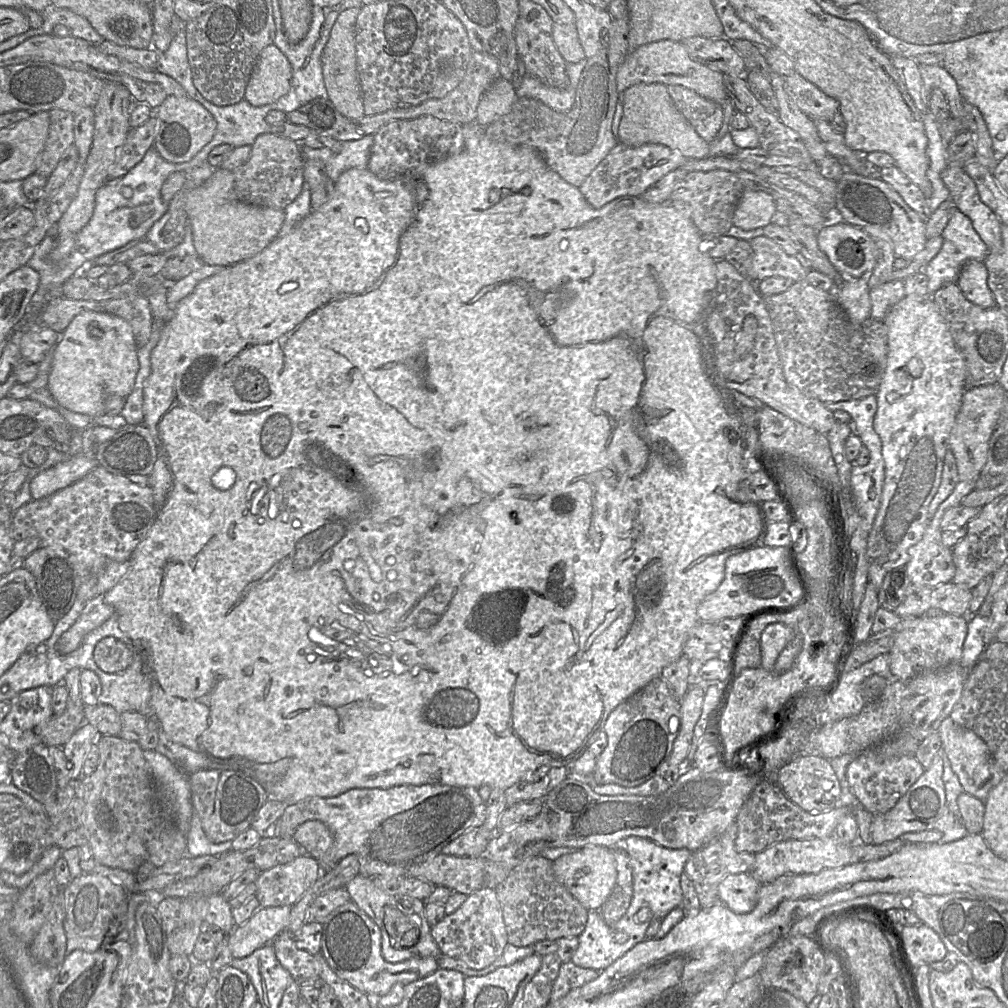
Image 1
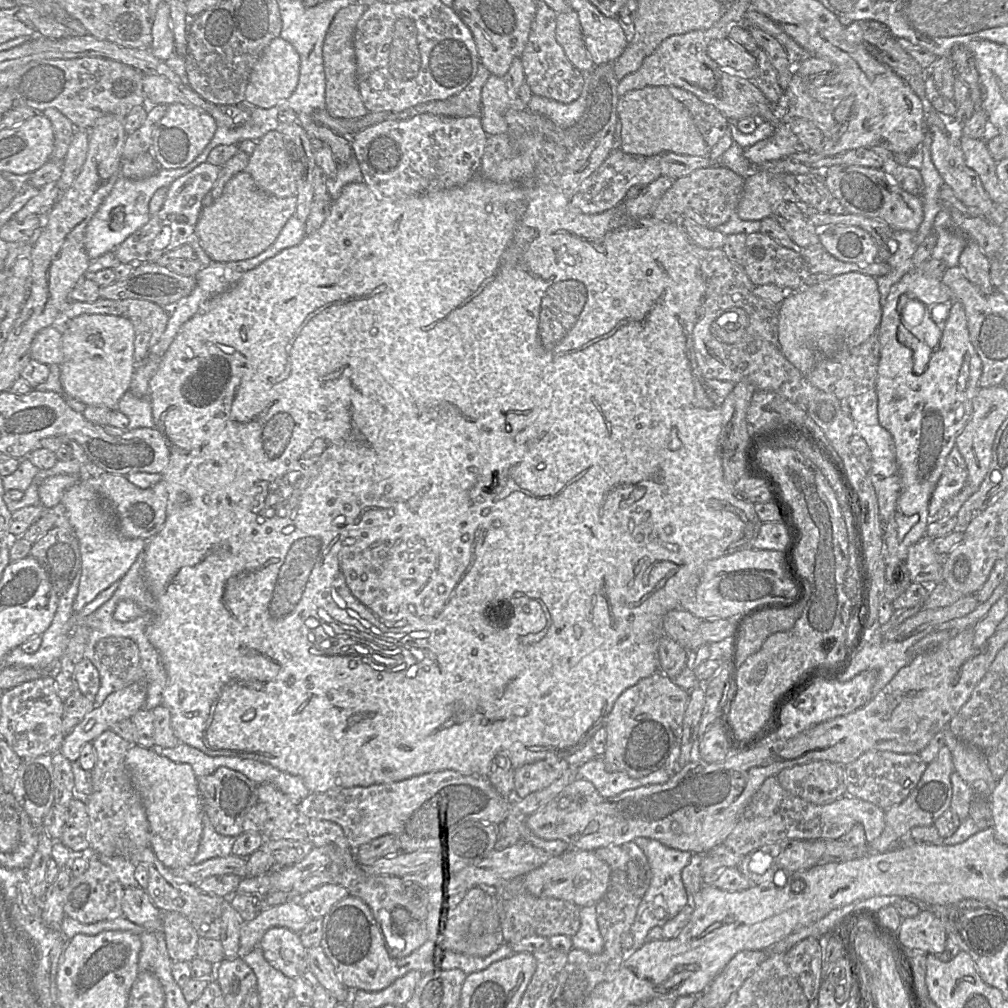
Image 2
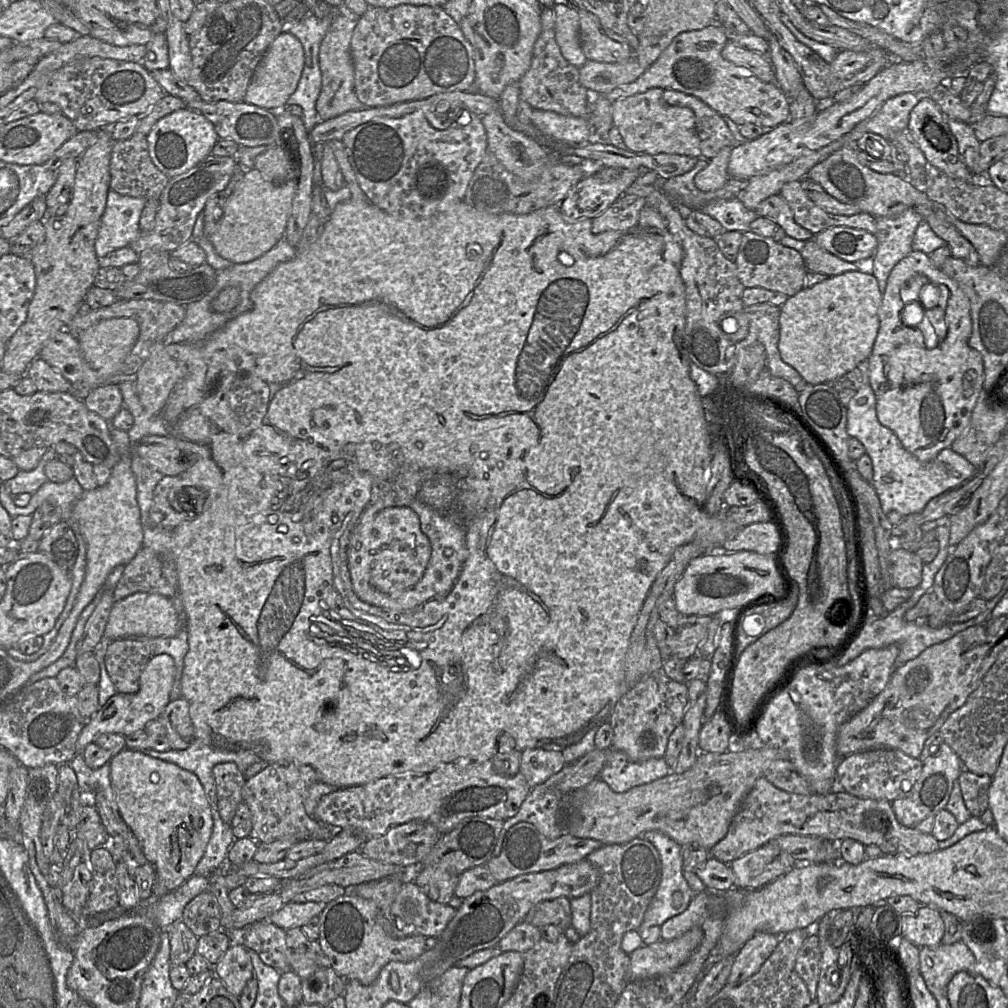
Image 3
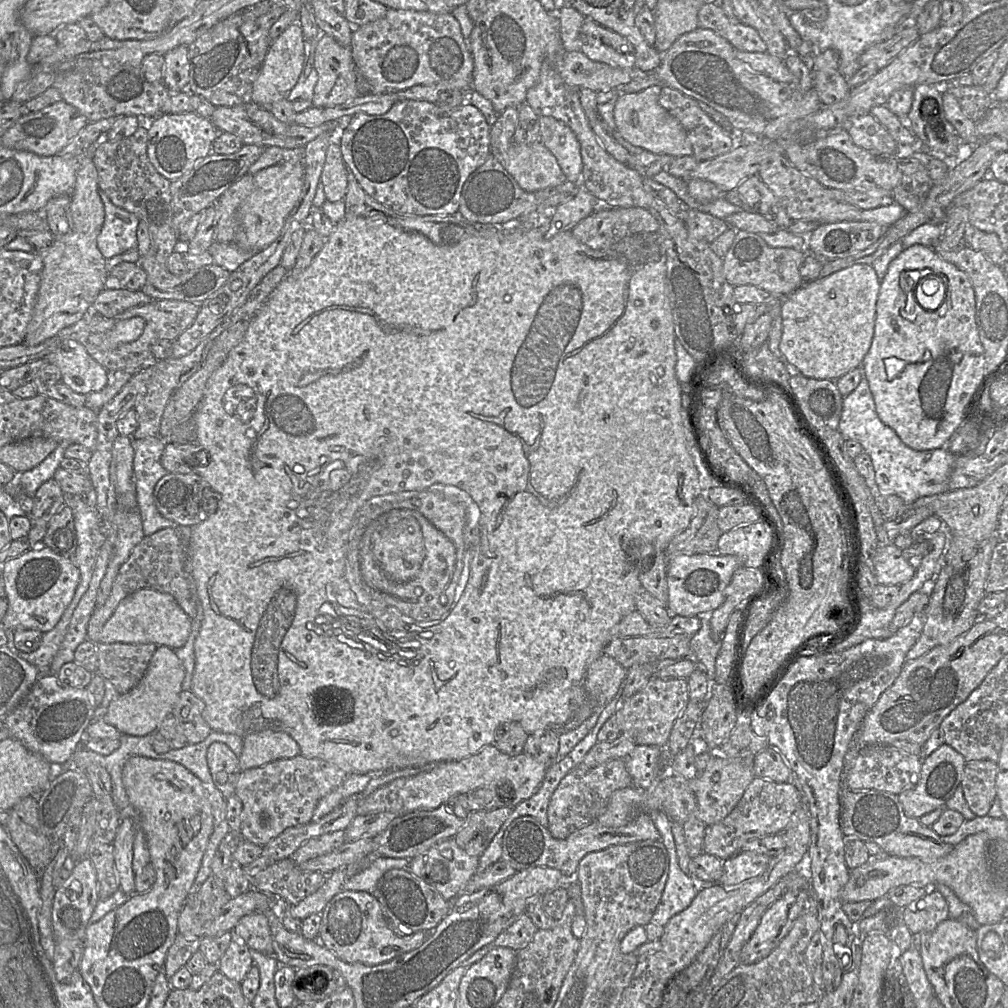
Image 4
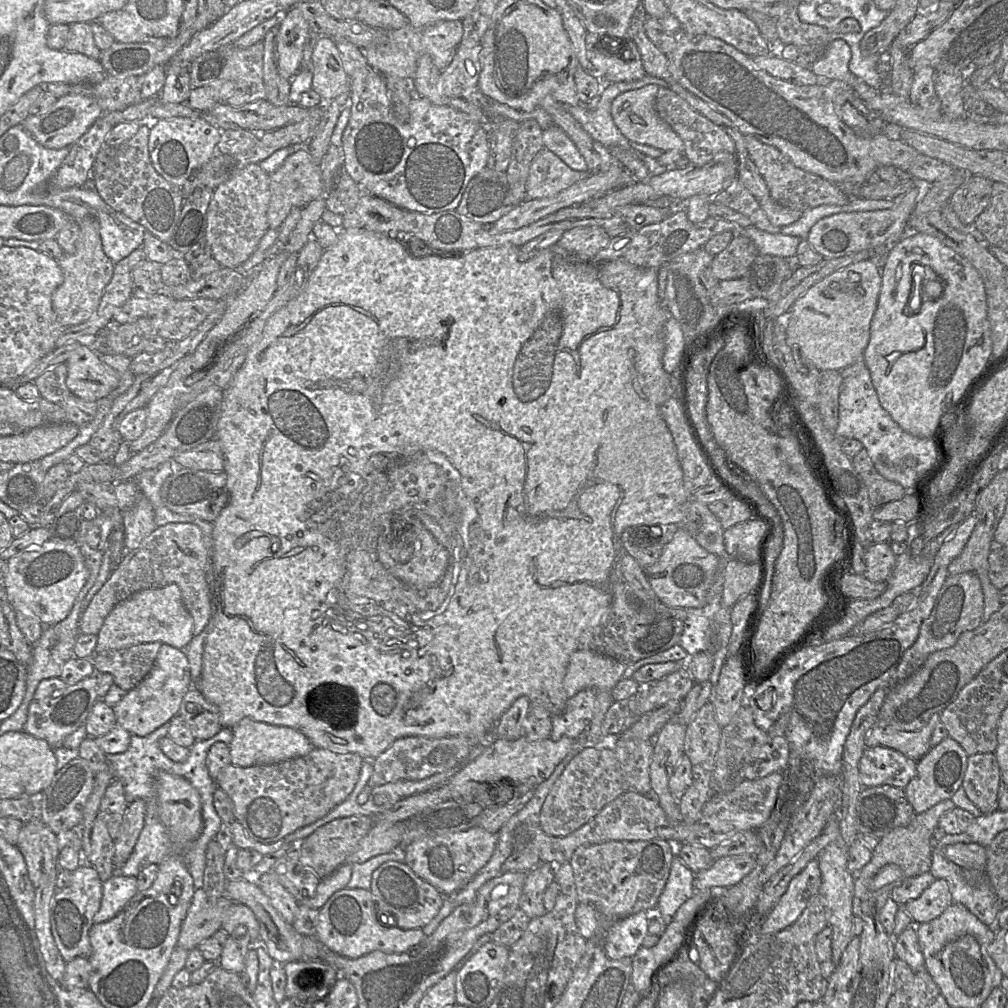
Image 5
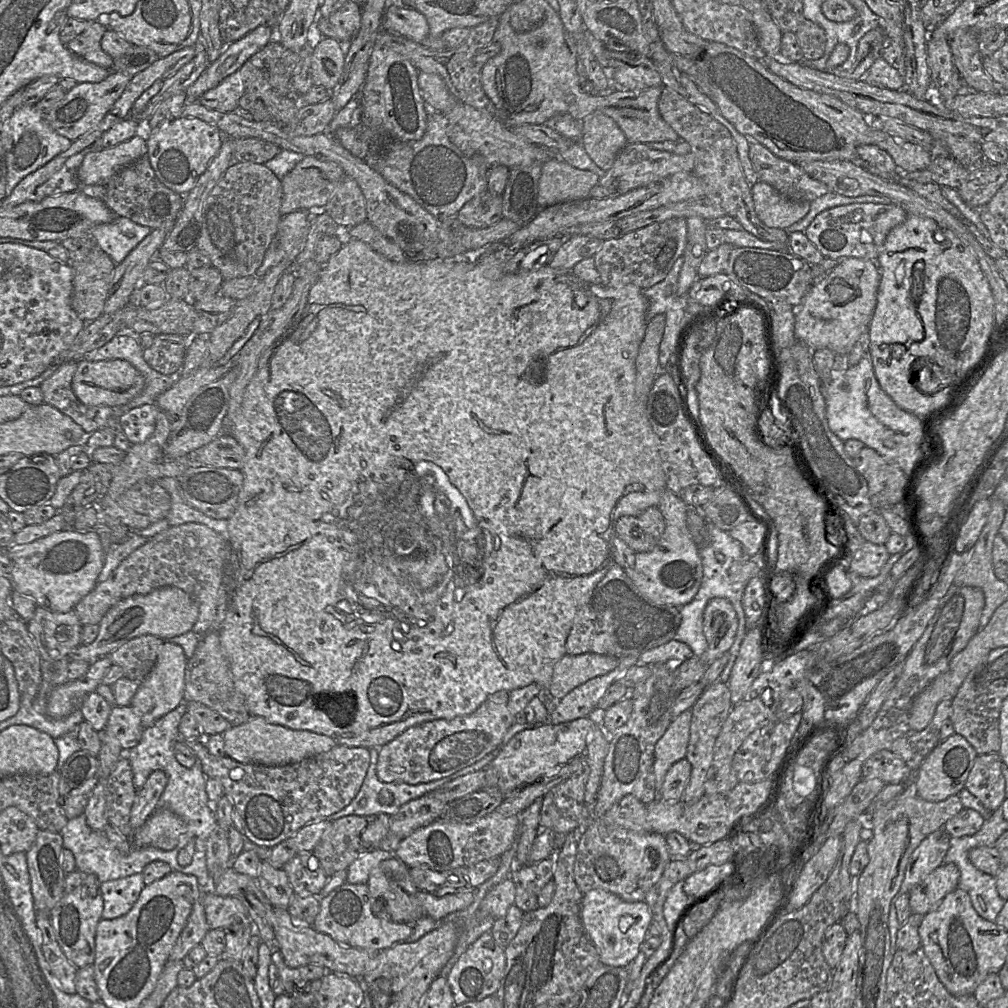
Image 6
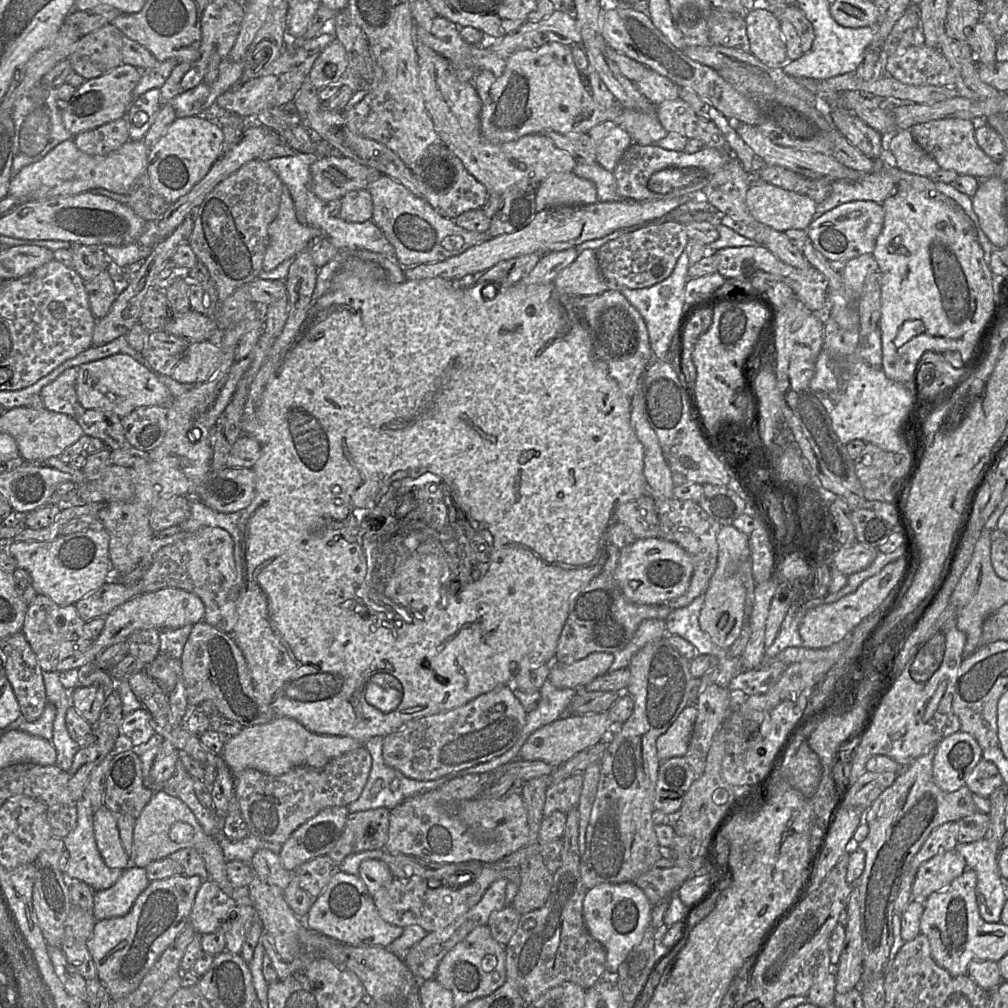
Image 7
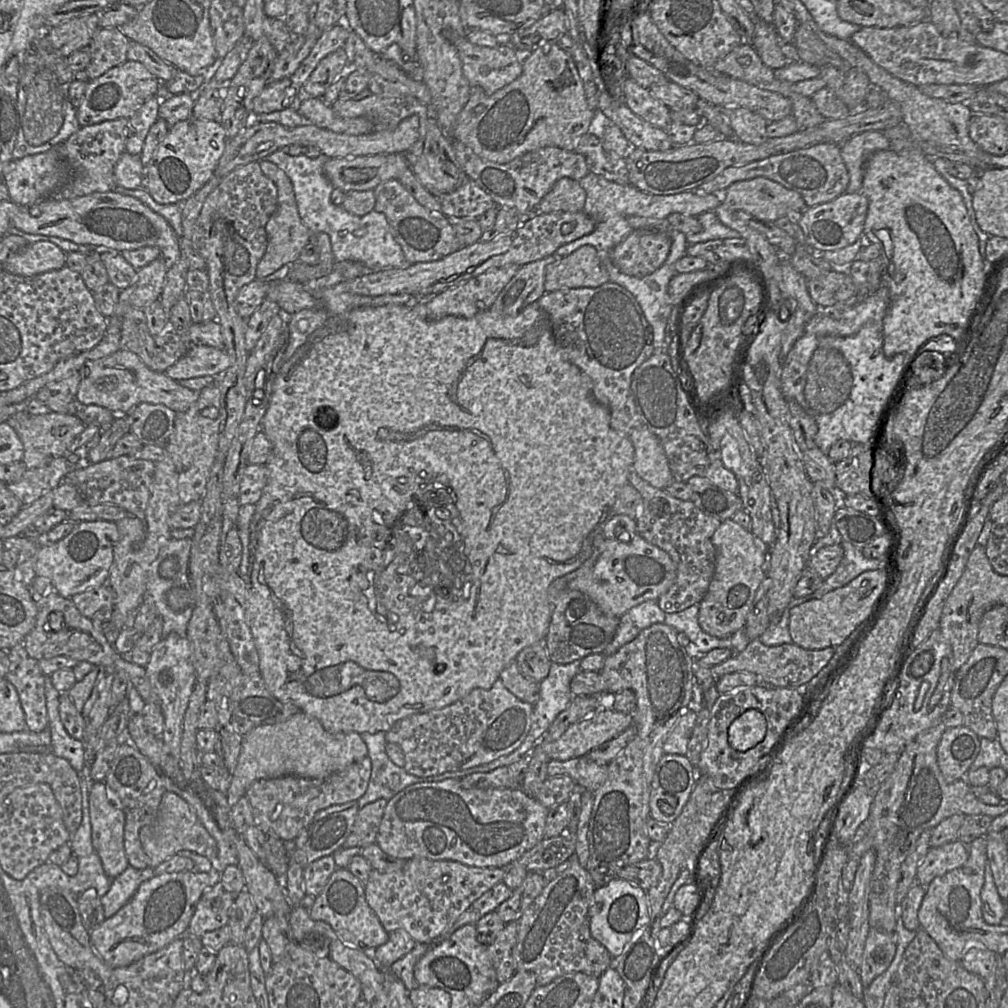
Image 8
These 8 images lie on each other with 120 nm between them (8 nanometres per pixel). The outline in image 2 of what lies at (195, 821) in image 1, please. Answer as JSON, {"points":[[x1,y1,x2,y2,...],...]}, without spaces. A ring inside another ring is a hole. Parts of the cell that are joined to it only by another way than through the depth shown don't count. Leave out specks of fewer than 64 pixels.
{"points":[[205,812,202,816,203,831,198,851,192,861,193,864,202,863,216,857,232,855,232,847,236,837,224,836,217,833]]}

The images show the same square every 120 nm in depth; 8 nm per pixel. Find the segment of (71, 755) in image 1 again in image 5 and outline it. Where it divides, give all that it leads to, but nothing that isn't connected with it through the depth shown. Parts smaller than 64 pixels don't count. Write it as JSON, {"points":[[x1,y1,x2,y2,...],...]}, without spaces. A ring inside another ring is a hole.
{"points":[[162,644,148,676,113,707,116,722,131,735,146,737,179,714,182,699,190,687,190,667,186,655,178,648]]}

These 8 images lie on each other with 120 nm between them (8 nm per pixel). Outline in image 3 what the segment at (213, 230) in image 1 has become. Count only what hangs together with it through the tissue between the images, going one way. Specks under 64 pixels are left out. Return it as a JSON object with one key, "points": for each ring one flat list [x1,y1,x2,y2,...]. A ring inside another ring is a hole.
{"points":[[256,168,245,172,227,200,216,229,208,237,218,255,232,263,246,263,269,251,285,235,296,189,295,179,275,183,265,179]]}

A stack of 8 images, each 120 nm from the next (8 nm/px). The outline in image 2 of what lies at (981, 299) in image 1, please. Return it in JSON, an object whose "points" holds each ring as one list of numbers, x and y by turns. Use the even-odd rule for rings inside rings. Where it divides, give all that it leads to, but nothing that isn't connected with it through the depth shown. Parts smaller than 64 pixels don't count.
{"points":[[970,237,959,257,958,266,982,294,990,295,995,291,990,279,990,259]]}

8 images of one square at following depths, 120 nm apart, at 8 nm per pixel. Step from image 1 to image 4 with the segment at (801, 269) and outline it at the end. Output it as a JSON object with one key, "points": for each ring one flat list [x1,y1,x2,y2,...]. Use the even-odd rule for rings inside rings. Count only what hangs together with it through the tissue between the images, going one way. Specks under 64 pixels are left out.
{"points":[[738,230,732,246,723,258,724,275,733,286,753,285,787,297,804,285,800,268,806,253,793,248,773,248,759,234]]}

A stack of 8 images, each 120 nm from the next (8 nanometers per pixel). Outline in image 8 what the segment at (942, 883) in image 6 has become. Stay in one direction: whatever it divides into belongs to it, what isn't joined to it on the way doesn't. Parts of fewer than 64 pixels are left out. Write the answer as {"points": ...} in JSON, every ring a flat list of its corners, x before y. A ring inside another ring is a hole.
{"points":[[959,840,930,847,916,873,916,883,927,887,935,878,962,867,968,860,968,846]]}

